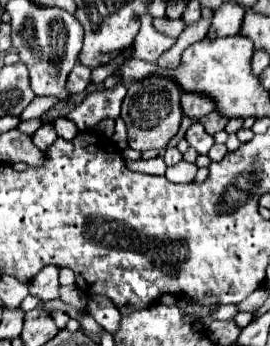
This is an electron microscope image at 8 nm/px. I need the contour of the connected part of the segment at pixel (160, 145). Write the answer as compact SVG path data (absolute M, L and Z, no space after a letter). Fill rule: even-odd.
M146 77L146 81L130 81L128 93L122 101L122 119L128 129L128 145L136 151L164 149L180 129L182 89L170 77Z

